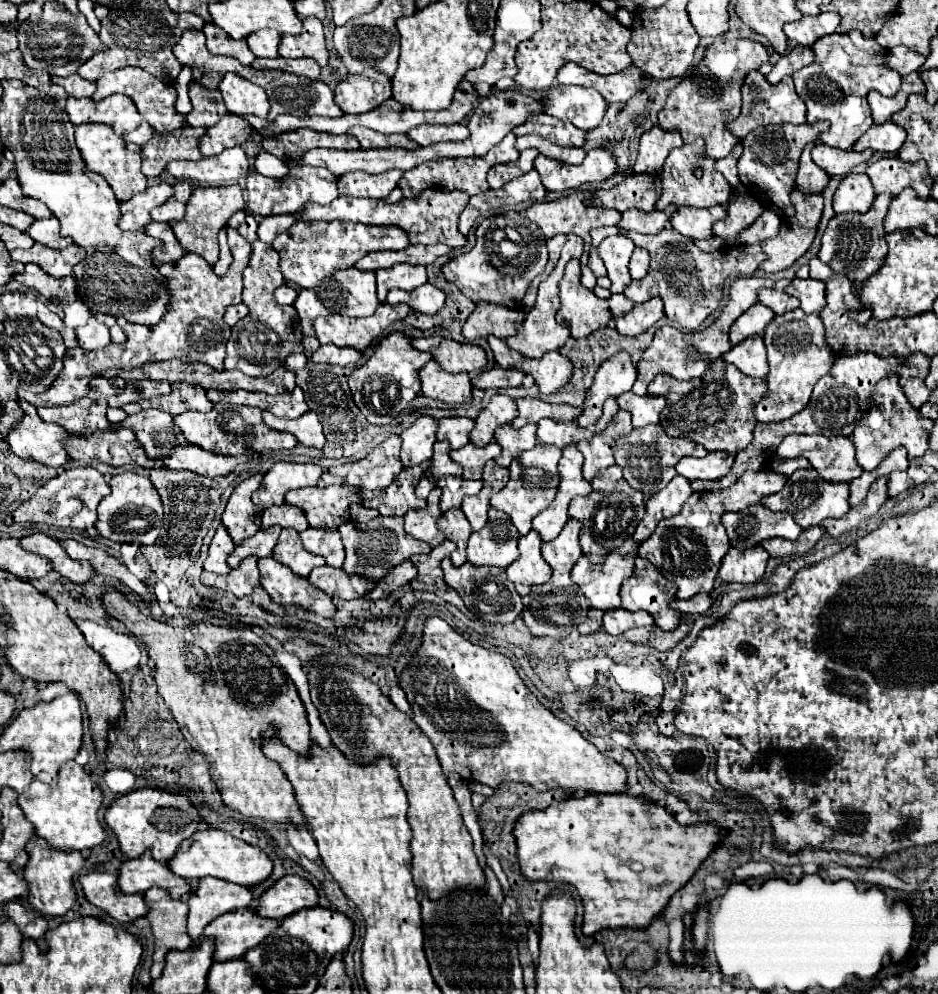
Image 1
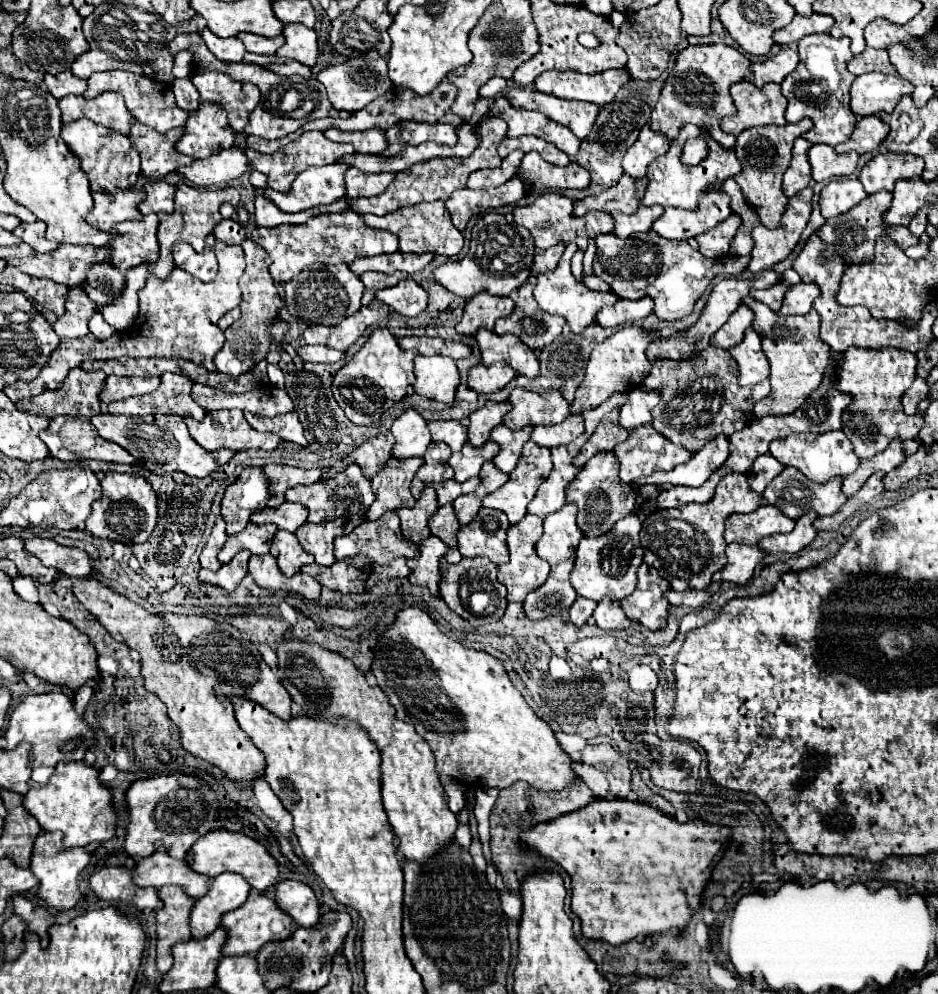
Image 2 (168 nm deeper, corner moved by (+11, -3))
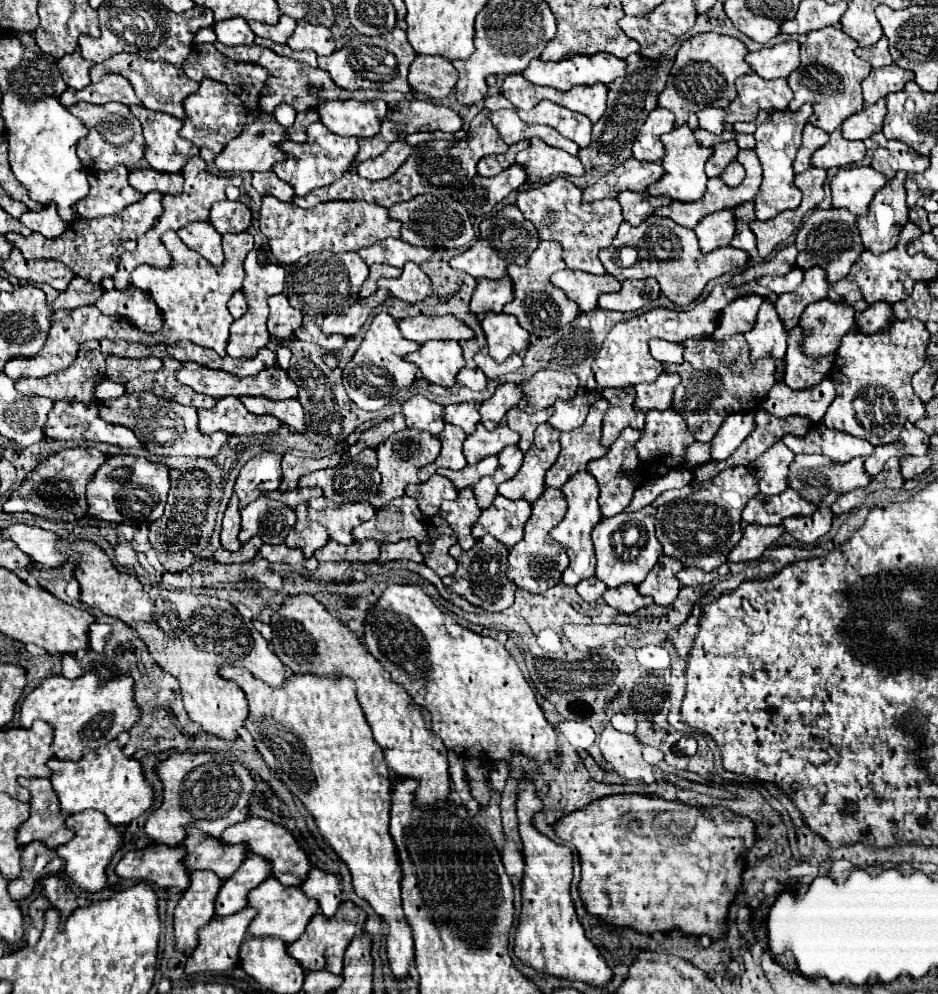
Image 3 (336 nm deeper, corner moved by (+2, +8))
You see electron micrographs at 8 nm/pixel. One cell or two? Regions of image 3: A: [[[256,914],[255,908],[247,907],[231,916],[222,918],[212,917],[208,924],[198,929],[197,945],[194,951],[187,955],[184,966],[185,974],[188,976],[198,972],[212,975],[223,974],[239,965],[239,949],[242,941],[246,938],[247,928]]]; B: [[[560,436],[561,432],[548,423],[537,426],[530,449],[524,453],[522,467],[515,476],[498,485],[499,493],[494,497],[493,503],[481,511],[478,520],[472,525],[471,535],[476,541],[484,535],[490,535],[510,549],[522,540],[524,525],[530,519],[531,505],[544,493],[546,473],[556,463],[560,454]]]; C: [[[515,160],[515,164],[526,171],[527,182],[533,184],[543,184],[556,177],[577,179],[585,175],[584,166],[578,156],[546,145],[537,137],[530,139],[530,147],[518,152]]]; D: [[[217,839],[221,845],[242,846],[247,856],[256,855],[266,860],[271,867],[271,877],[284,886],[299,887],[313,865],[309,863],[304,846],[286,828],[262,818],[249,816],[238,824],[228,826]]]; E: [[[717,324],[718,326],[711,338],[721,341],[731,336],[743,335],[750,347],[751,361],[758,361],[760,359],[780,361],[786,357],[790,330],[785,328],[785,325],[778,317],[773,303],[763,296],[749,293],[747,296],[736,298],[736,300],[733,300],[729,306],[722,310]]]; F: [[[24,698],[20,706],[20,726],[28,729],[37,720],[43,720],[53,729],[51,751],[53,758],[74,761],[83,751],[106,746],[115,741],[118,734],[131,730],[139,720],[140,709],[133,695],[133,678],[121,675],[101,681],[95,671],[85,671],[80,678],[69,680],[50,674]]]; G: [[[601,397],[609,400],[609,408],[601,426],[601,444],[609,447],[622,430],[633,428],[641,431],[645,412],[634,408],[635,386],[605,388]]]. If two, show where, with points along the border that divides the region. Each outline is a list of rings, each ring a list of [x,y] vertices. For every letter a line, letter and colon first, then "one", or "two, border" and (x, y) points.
A: one
B: two, border (499, 494), (510, 499), (524, 499), (531, 504)
C: one
D: one
E: two, border (764, 298), (757, 309), (753, 325), (743, 335)
F: one
G: one

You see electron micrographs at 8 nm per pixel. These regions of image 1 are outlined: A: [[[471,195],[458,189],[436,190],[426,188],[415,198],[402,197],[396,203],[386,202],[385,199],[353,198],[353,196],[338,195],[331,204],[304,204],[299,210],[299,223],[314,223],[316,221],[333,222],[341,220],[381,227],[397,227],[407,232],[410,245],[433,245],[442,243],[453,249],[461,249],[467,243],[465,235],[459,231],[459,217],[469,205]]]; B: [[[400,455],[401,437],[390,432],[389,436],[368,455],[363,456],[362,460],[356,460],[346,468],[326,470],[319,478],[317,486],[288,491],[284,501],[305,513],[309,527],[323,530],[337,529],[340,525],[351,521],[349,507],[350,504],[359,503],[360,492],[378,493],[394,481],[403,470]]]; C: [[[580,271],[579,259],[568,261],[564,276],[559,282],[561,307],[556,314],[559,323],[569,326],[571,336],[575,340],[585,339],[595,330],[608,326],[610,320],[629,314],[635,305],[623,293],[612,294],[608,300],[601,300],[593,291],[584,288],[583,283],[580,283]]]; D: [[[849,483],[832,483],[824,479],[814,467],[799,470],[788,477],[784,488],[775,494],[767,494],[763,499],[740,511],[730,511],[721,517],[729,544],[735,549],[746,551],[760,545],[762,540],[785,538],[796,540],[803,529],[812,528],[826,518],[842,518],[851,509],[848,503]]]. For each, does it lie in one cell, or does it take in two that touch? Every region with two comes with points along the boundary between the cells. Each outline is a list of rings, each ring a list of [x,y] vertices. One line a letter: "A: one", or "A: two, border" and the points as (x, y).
A: one
B: two, border (316, 486), (344, 484), (353, 486), (359, 492)
C: one
D: two, border (758, 503), (772, 510), (787, 511), (803, 528)

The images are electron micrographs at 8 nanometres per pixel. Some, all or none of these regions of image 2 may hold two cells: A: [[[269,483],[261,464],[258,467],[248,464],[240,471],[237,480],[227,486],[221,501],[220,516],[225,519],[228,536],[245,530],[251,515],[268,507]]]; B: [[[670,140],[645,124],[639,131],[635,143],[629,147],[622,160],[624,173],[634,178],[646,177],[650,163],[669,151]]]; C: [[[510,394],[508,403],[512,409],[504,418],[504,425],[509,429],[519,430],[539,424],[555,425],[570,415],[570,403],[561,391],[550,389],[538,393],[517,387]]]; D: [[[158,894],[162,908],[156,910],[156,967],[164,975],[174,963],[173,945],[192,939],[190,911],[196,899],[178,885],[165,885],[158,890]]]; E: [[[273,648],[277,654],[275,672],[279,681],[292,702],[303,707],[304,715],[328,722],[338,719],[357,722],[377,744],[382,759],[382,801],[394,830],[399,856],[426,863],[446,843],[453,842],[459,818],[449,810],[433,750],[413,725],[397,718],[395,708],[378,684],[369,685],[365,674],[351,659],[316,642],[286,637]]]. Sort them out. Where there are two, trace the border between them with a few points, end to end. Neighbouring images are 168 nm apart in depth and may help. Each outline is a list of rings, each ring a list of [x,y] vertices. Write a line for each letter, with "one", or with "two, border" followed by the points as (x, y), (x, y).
A: one
B: one
C: one
D: one
E: one

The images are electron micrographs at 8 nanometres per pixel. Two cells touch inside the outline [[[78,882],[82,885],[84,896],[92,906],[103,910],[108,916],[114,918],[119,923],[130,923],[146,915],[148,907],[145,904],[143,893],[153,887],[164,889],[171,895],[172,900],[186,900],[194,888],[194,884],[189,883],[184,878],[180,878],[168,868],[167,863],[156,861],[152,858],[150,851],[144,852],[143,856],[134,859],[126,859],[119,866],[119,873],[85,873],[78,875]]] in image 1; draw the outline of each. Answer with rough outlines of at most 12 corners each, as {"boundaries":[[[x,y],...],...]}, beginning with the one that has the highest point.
{"boundaries":[[[150,851],[126,859],[117,873],[119,892],[164,889],[186,900],[194,888],[156,861]],[[78,875],[84,896],[119,923],[146,915],[143,893],[119,892],[117,875]]]}

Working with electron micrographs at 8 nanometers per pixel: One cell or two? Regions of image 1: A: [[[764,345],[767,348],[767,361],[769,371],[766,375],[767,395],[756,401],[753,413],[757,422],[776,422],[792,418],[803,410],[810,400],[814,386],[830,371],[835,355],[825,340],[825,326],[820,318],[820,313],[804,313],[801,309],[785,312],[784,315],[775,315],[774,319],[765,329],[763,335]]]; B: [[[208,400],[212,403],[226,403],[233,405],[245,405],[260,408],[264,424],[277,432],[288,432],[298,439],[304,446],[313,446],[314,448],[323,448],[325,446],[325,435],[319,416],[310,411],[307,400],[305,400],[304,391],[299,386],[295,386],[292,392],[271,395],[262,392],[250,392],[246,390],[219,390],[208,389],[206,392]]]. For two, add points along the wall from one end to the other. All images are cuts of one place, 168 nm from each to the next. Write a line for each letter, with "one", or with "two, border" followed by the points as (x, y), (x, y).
A: one
B: two, border (262, 411), (266, 410), (280, 417), (290, 418), (309, 411)

